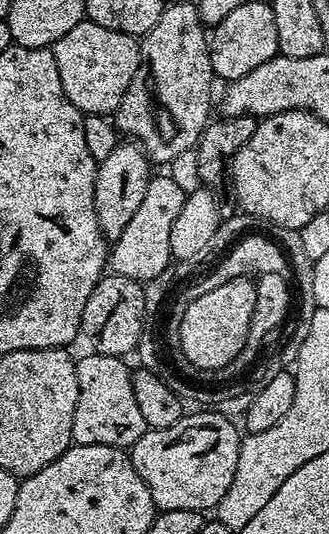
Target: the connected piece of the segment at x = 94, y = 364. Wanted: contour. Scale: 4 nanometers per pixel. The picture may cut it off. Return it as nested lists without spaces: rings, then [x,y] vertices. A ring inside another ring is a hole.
[[[86,353],[79,355],[75,361],[77,369],[77,409],[73,413],[72,440],[81,445],[109,445],[130,449],[132,445],[148,430],[145,417],[141,417],[141,409],[137,406],[137,397],[133,397],[132,368],[127,368],[122,358],[117,355],[97,355]]]

